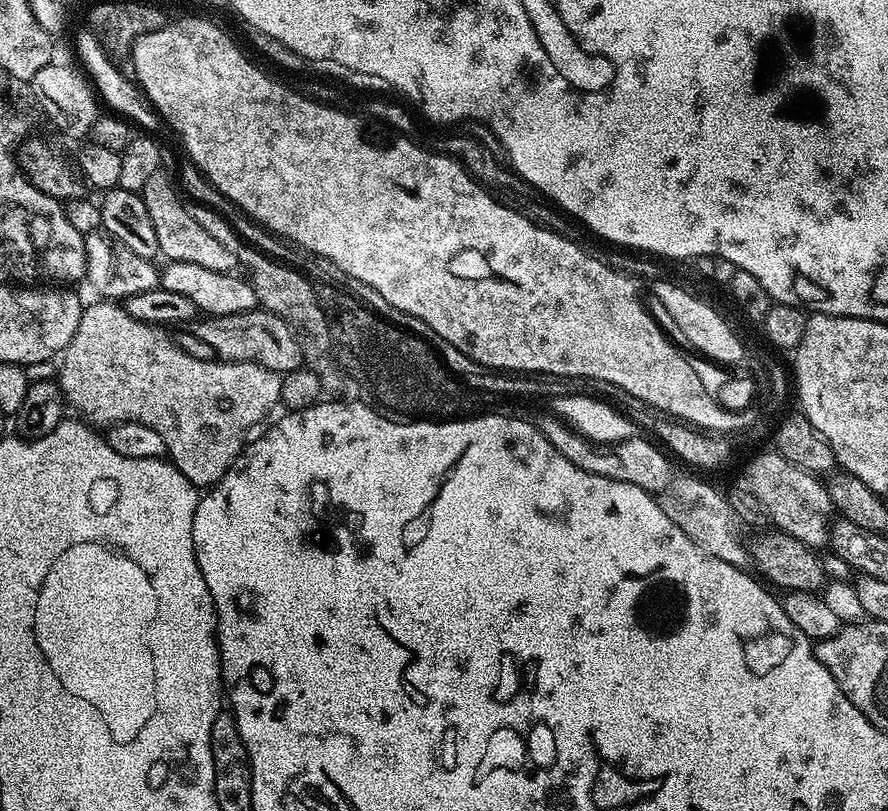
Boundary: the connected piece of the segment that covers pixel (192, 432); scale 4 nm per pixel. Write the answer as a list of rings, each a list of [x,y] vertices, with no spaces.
[[[96,303],[100,304],[92,304],[89,308],[87,305],[87,307],[81,311],[78,330],[74,330],[74,338],[65,346],[62,359],[58,364],[58,383],[60,389],[64,392],[67,407],[71,409],[71,411],[73,408],[73,410],[76,411],[73,413],[75,413],[77,417],[83,418],[92,426],[101,426],[100,424],[113,426],[122,423],[141,423],[142,426],[148,426],[163,439],[167,448],[167,455],[174,461],[176,469],[179,470],[191,484],[197,486],[211,486],[216,484],[228,473],[229,466],[236,461],[237,456],[244,451],[246,447],[244,435],[246,435],[272,407],[277,407],[280,397],[276,394],[276,384],[272,384],[272,380],[244,380],[244,365],[246,362],[238,362],[240,368],[220,368],[223,360],[219,358],[199,360],[196,356],[187,356],[178,345],[171,344],[171,342],[168,341],[168,336],[164,333],[167,331],[130,318],[130,314],[126,314],[126,310],[119,303]]]

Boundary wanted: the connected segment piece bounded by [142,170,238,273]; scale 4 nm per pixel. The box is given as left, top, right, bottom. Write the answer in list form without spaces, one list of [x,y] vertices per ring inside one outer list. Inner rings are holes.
[[[161,170],[152,175],[146,181],[142,193],[146,210],[150,214],[150,223],[154,225],[154,234],[158,238],[160,256],[168,262],[191,262],[194,266],[203,266],[205,270],[235,273],[238,265],[234,258],[234,250],[226,250],[222,242],[216,241],[210,235],[210,230],[205,230],[201,224],[194,222],[188,204],[180,201],[181,193],[174,180],[172,185],[172,180],[166,172]]]

